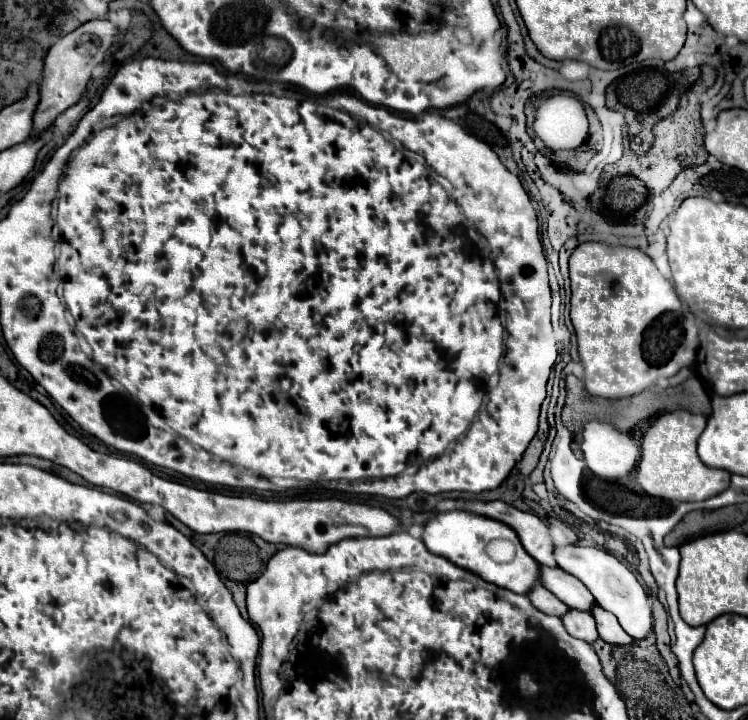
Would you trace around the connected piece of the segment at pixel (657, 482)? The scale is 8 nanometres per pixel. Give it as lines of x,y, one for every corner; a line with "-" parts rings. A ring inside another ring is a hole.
687,410
661,414
653,422
653,426
643,436
641,456
635,468
637,482
649,496
679,502
699,502
729,488
731,474
725,470
705,466
697,456
697,440
705,430
705,424
707,424
705,416
691,414

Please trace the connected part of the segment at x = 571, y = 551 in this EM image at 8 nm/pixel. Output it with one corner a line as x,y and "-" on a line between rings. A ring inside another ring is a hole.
557,546
555,548
555,560
557,560
559,568
563,568
565,572
579,578
593,592
593,596
595,596
595,600
601,608
605,608
605,610
609,610
611,614
617,616
619,624
623,626
623,630
631,638
643,640
651,634
653,614
651,614
649,596
643,590
643,586
639,584
637,576
623,562
619,562
613,554
609,554
607,550
601,550
601,548

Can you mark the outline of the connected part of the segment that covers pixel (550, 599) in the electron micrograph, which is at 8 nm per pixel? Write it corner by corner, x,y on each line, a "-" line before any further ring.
541,584
537,588
533,588
529,594
527,594
533,602
535,608
539,608
541,612
545,614
551,614
551,616
565,616
569,612
569,606
563,604
557,596
553,596
551,592
547,592
547,588
541,588

